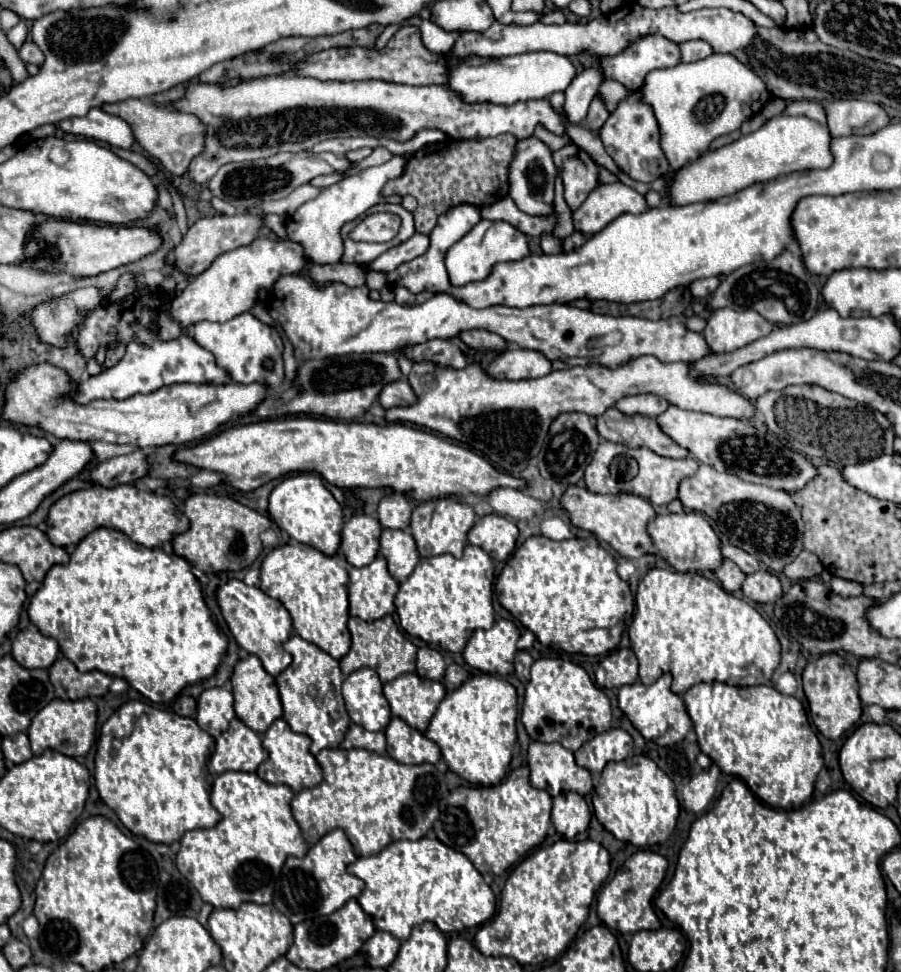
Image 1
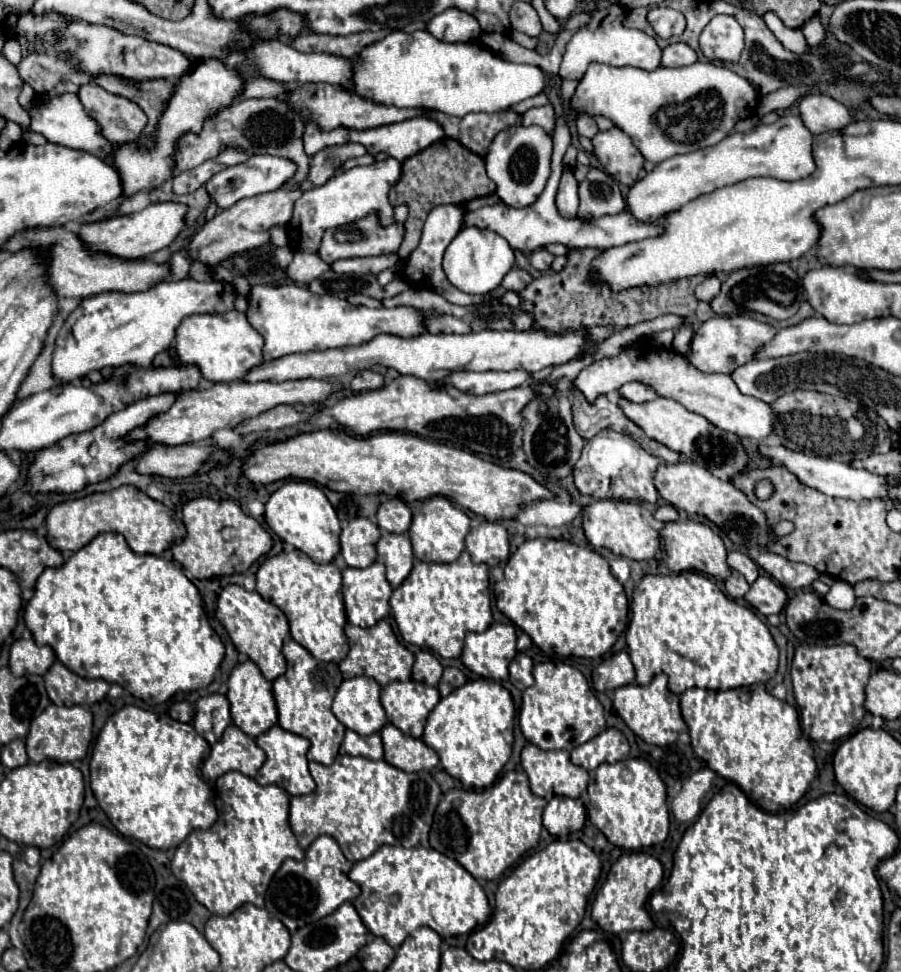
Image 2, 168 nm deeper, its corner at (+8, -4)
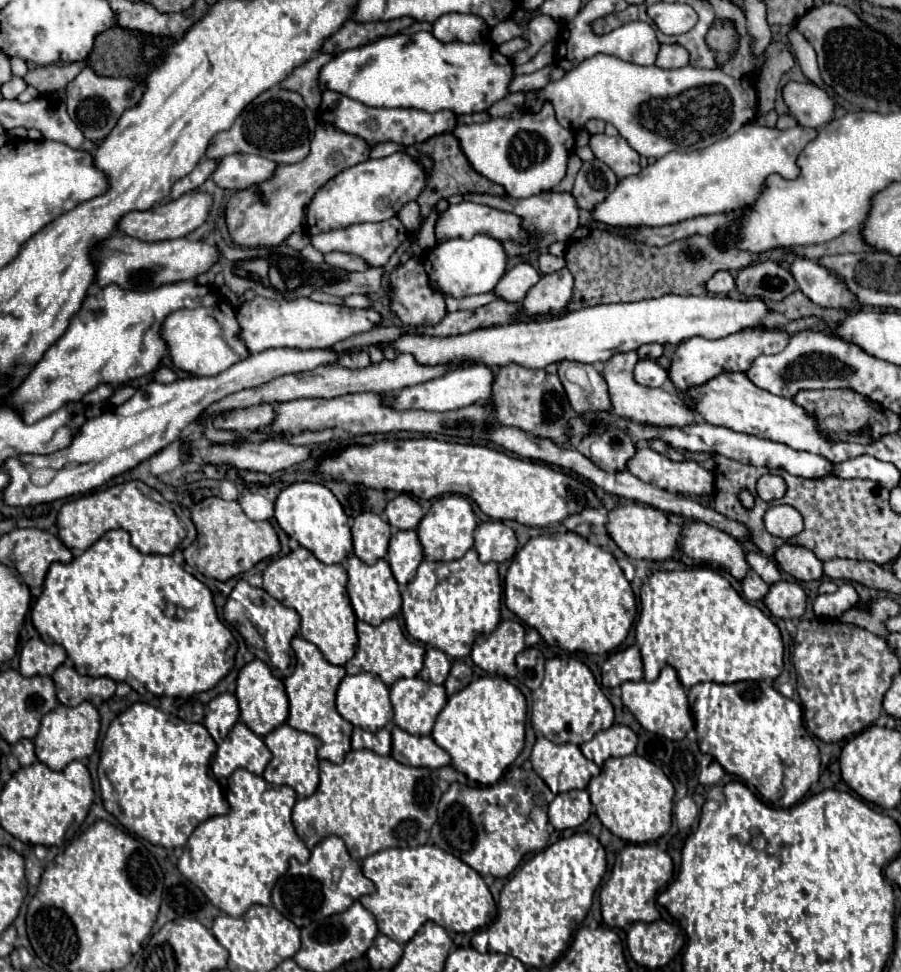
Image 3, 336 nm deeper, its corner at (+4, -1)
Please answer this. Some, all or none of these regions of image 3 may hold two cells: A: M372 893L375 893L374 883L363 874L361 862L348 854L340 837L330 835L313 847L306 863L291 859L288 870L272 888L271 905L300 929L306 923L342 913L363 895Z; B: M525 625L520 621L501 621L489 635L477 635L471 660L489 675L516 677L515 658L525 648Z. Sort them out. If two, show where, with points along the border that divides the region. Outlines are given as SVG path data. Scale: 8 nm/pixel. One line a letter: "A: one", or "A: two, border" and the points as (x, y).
A: one
B: one

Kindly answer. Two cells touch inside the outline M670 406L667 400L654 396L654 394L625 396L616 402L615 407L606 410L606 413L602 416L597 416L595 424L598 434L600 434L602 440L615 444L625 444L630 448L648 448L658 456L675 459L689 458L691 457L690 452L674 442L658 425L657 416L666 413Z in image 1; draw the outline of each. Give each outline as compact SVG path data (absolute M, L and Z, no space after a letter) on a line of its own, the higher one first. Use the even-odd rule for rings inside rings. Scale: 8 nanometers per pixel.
M637 394L637 396L625 396L616 402L615 407L619 411L626 415L626 417L650 417L657 419L662 413L666 413L666 410L671 405L654 394Z
M616 407L606 410L595 419L598 434L602 440L625 444L630 448L648 448L658 456L684 459L691 457L686 448L678 445L650 417L626 417Z

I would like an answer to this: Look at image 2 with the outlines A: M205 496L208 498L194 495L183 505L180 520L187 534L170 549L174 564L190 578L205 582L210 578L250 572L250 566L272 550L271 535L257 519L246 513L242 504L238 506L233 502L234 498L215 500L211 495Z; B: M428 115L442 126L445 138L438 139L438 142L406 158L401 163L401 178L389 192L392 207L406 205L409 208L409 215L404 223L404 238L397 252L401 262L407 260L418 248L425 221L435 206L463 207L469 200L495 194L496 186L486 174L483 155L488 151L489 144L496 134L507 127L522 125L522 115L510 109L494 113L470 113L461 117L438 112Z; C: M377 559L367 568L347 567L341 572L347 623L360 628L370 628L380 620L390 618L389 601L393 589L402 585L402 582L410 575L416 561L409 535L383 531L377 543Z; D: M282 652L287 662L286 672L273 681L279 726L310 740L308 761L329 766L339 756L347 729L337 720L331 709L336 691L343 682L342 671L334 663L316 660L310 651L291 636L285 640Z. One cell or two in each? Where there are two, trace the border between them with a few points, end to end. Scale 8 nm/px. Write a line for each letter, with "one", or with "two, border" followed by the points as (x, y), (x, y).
A: one
B: two, border (445, 137), (451, 137), (459, 141), (468, 149), (482, 156)
C: two, border (378, 560), (383, 564), (385, 577), (392, 589)
D: one

